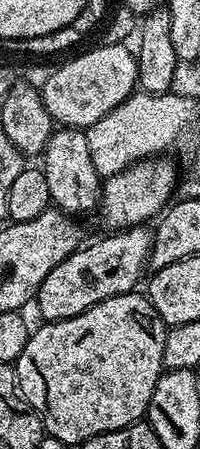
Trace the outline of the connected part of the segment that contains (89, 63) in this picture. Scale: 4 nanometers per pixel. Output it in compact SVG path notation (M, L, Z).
M100 44L74 60L62 65L56 72L52 73L40 86L43 96L43 103L46 104L47 111L50 112L53 121L66 128L86 130L94 125L107 112L114 108L131 95L137 87L139 78L137 76L137 57L128 50L127 45Z

